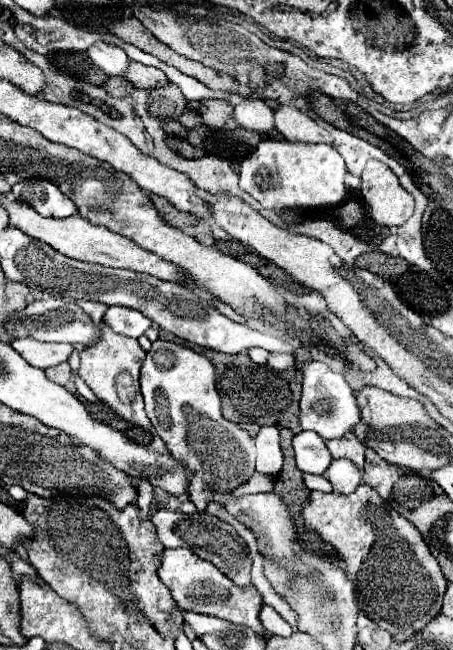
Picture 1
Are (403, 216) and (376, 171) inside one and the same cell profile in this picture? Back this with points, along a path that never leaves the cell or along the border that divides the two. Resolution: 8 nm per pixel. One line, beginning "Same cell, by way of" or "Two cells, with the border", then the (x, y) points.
Same cell, by way of (387, 198)

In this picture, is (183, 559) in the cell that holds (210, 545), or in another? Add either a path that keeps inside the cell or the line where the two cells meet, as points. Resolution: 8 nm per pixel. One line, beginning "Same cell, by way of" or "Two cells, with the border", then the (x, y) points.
Two cells, with the border (164, 548), (188, 548), (195, 552), (196, 555), (200, 555), (202, 559), (212, 562), (239, 588), (249, 589), (253, 587)

